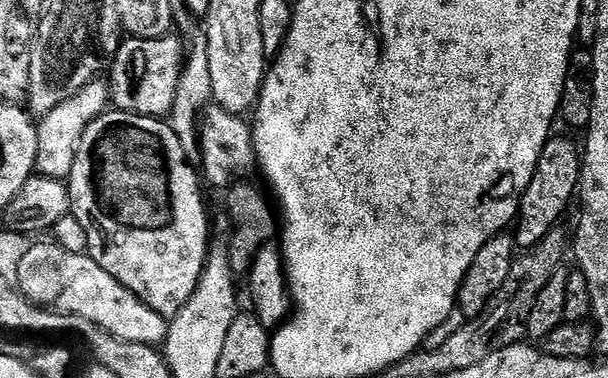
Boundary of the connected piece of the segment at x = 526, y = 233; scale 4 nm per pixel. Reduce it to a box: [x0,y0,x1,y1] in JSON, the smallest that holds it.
[515,137,581,251]

